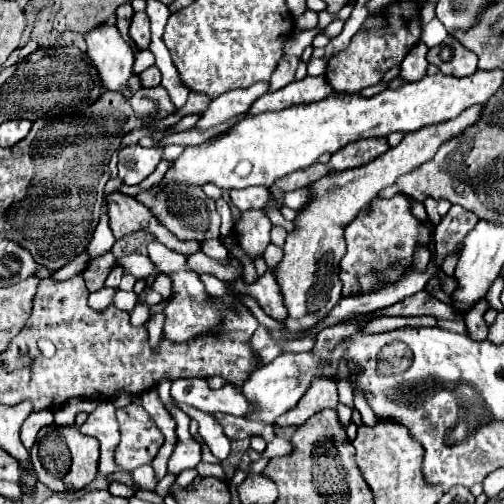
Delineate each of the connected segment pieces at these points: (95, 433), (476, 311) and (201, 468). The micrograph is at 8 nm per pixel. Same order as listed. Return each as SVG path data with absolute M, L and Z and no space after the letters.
M99 403L95 411L89 413L89 419L81 427L81 433L99 439L101 443L101 459L99 459L99 473L107 475L119 471L113 461L113 449L119 443L119 425L115 419L113 403Z
M483 297L483 299L479 299L467 313L465 313L465 325L467 325L467 329L469 329L469 337L471 339L479 339L479 341L483 341L483 339L487 339L487 323L483 321L483 315L485 315L485 311L489 309L489 303L487 303L487 299Z
M199 463L197 465L197 471L199 471L199 475L201 477L219 477L219 479L223 479L223 469L221 469L221 465L213 465L213 463Z

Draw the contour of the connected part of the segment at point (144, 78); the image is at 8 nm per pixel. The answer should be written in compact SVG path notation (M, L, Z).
M153 65L141 73L141 85L143 87L157 87L161 83L161 71Z

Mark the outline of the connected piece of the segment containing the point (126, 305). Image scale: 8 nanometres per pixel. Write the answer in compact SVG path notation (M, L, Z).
M118 290L113 299L113 305L130 313L137 304L138 296L133 292Z

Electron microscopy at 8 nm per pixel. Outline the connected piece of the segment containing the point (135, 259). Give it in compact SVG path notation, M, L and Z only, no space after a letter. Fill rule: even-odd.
M141 253L125 255L125 257L117 259L117 263L121 263L125 267L125 273L131 273L135 279L147 279L153 273L151 259L141 255Z

